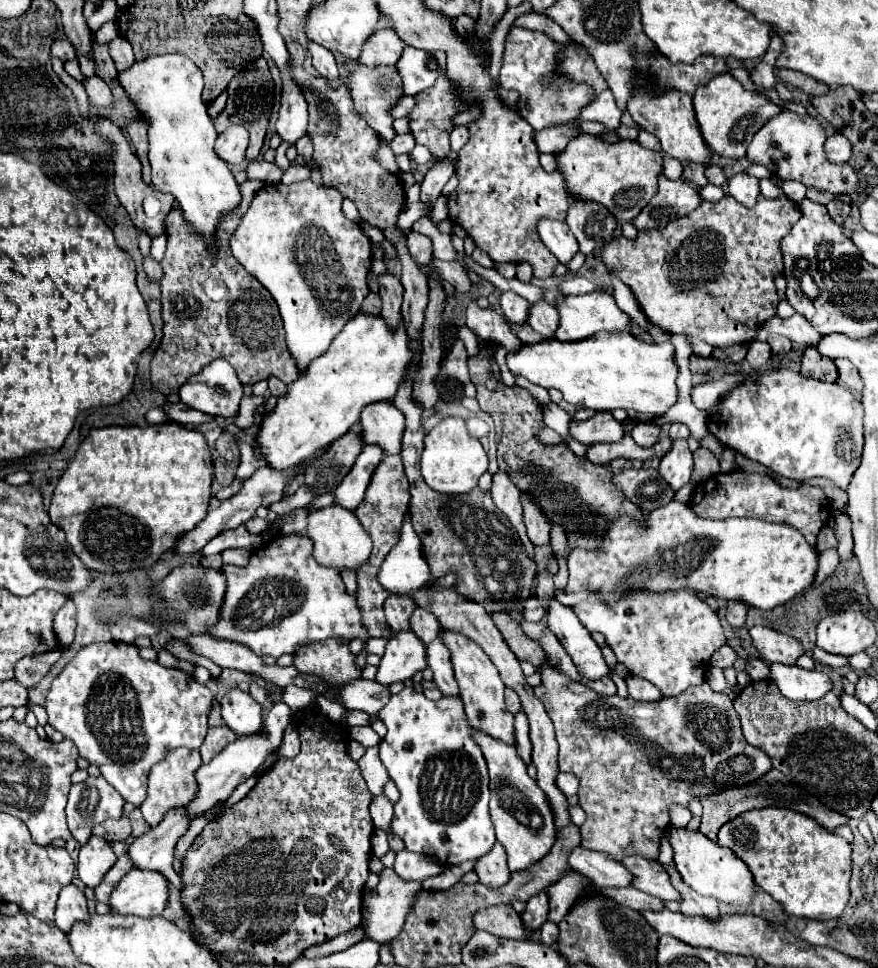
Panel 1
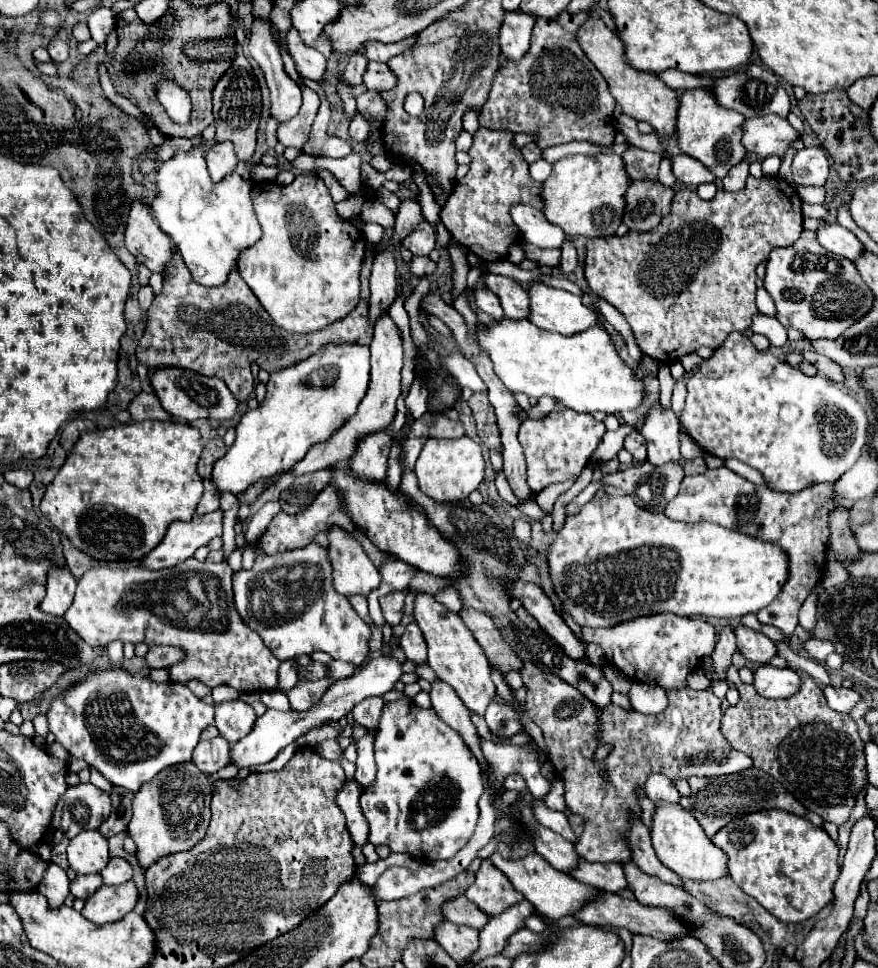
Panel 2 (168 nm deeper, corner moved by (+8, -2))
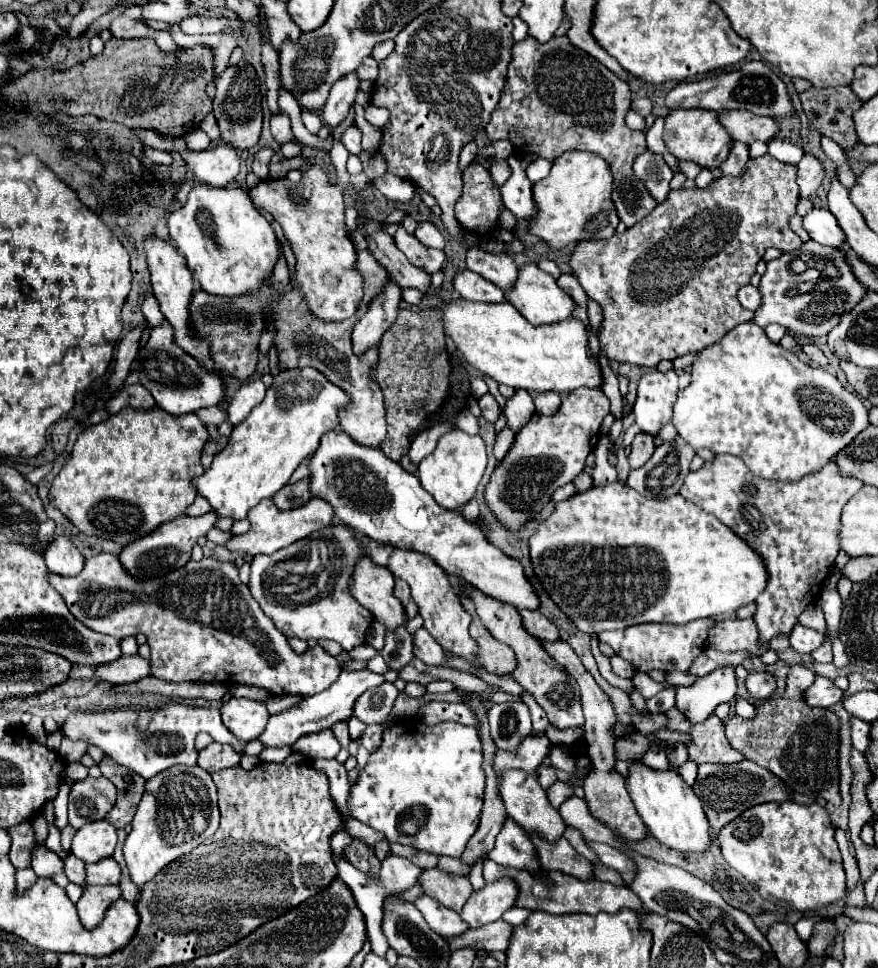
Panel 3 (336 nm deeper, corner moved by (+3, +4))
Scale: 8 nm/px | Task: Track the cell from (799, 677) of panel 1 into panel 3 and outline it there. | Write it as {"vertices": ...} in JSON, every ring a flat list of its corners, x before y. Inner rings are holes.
{"vertices":[[766,671,752,673,752,675,746,677,746,687,748,687,748,693,750,693,752,699,762,701,762,699,766,699,766,697,770,697,774,693,776,679]]}

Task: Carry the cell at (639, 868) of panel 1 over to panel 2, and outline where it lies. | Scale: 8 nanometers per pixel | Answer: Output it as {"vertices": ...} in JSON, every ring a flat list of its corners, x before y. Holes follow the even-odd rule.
{"vertices":[[581,861,579,869,573,873,575,879,593,885,607,893,619,893,621,889,627,889,627,875,621,863,589,863]]}

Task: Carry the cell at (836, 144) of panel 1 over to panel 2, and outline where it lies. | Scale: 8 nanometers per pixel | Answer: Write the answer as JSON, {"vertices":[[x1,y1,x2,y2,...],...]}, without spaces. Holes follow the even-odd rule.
{"vertices":[[805,147,793,157,791,171,797,185,825,185,829,175,829,157,821,147]]}

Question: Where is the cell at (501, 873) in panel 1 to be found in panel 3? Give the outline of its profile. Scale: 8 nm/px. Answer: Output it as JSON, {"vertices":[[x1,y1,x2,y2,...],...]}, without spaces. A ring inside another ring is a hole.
{"vertices":[[500,879,500,883,486,883,482,891,470,895,460,917,470,929,488,925,498,921,504,911,514,907,512,899,516,899,516,887,512,887,512,883,504,883,504,879]]}

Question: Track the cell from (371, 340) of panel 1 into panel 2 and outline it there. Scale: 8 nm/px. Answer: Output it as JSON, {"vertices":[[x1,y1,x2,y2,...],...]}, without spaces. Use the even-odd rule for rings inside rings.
{"vertices":[[329,343,323,345,317,353,313,353,309,359,287,367,283,371,271,373,271,379,267,383,267,395,263,403,257,409,247,411,239,425,237,425,237,439,231,445,231,449,221,457,213,467,213,477,217,491,231,491,233,495,245,491,251,483,259,481,261,477,277,477,281,473,287,473,291,465,305,457,307,449,319,441,327,441,343,421,347,421,355,411,359,401,365,397,365,391,369,387,369,347,359,343]]}

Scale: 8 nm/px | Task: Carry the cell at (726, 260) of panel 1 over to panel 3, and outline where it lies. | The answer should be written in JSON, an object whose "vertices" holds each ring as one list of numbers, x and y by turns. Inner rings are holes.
{"vertices":[[762,155,756,159,750,159,746,165,746,171,738,177,720,177,714,179,706,189,678,189,678,191,670,191,668,199,660,205,656,205,656,209,652,213,648,213,642,221,638,221,634,227,626,229,624,233,614,233,608,239,602,241,580,241,570,257,568,257,568,267,570,273,578,279,578,283,582,285,582,289,586,291,588,299,596,301,602,309,602,325,600,325,600,345,602,351,606,355,606,359,610,361,618,361,618,363,630,363,630,365,640,365,640,367,656,367,662,359,676,359,688,353,700,353,704,347,708,347,710,343,716,343,716,339,720,339,722,335,726,335,732,327,740,325,740,323,748,323,754,319,754,311,744,309,738,299,736,293,740,287,748,285,750,277,756,273,756,263,764,257,768,247,776,247,780,251,796,251,802,241,800,237,790,231,788,227,788,219,796,213,796,205,798,205,798,187,796,187,796,165,788,165,788,163,780,163,770,155]]}

